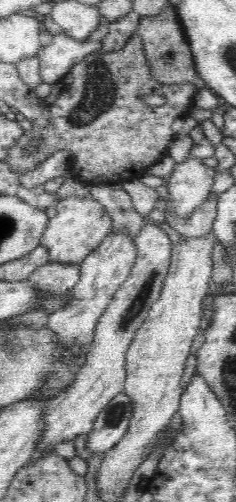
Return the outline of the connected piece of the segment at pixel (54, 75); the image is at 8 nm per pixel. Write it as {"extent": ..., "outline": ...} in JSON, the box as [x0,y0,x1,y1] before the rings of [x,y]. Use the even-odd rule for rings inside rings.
{"extent":[39,33,102,83],"outline":[[[57,33],[50,44],[42,48],[40,59],[39,80],[42,83],[56,83],[68,80],[72,67],[86,55],[102,48],[101,41],[88,39],[74,40],[66,33]]]}

